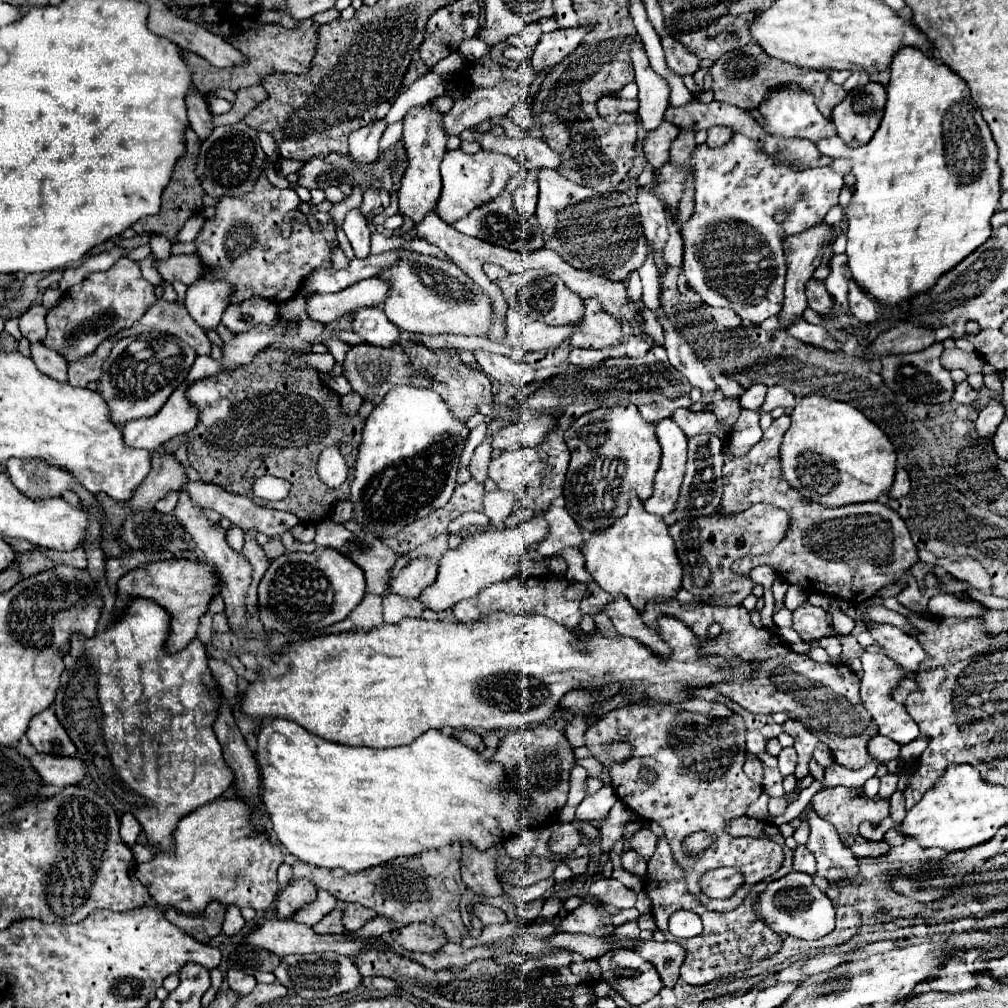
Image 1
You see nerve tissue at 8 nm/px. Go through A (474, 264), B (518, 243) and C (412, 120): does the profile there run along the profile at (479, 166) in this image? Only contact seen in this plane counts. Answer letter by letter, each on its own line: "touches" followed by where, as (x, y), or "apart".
A: touches (442, 219)
B: touches (487, 201)
C: touches (441, 180)

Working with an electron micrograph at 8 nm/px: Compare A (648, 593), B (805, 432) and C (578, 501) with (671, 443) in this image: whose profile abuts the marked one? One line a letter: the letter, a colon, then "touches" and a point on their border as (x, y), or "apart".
A: touches (652, 513)
B: apart
C: touches (659, 464)

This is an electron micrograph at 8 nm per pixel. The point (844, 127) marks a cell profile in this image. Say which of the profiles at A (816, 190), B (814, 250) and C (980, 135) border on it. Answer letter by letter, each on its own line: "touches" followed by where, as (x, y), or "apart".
A: apart
B: apart
C: touches (875, 130)

